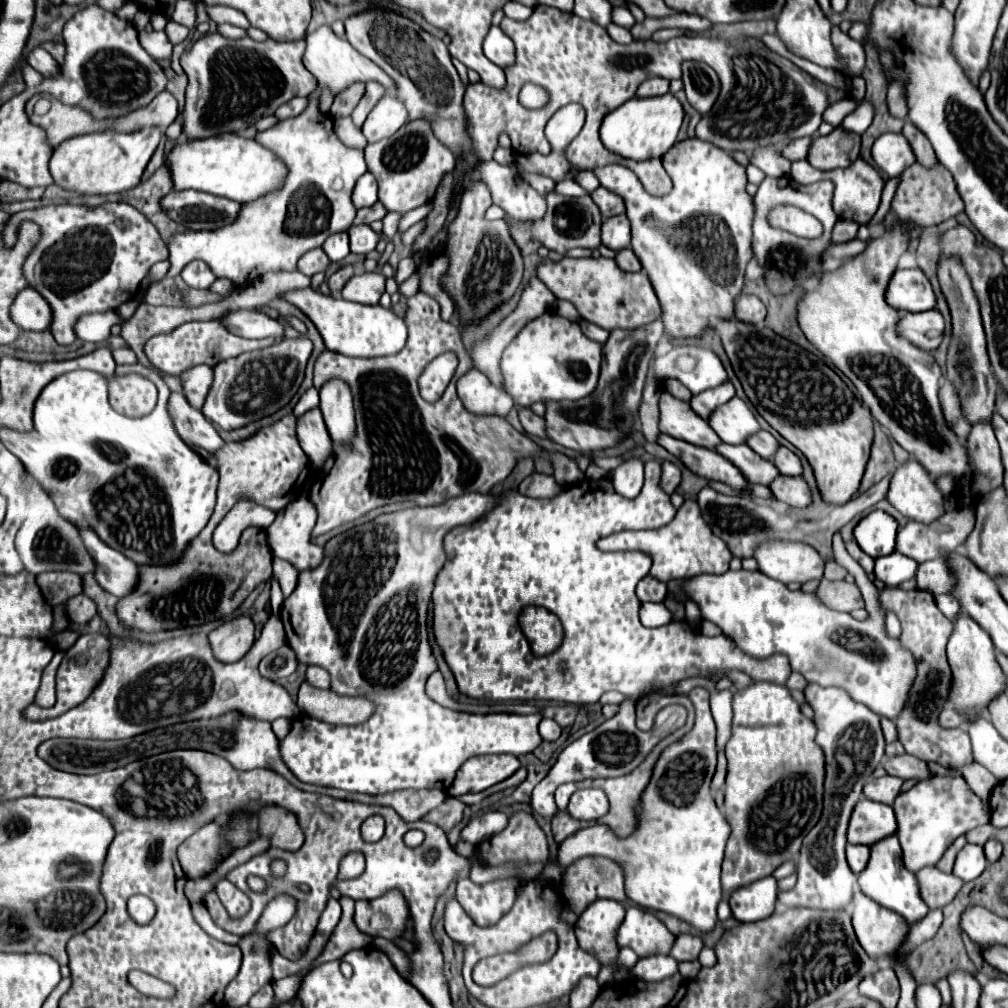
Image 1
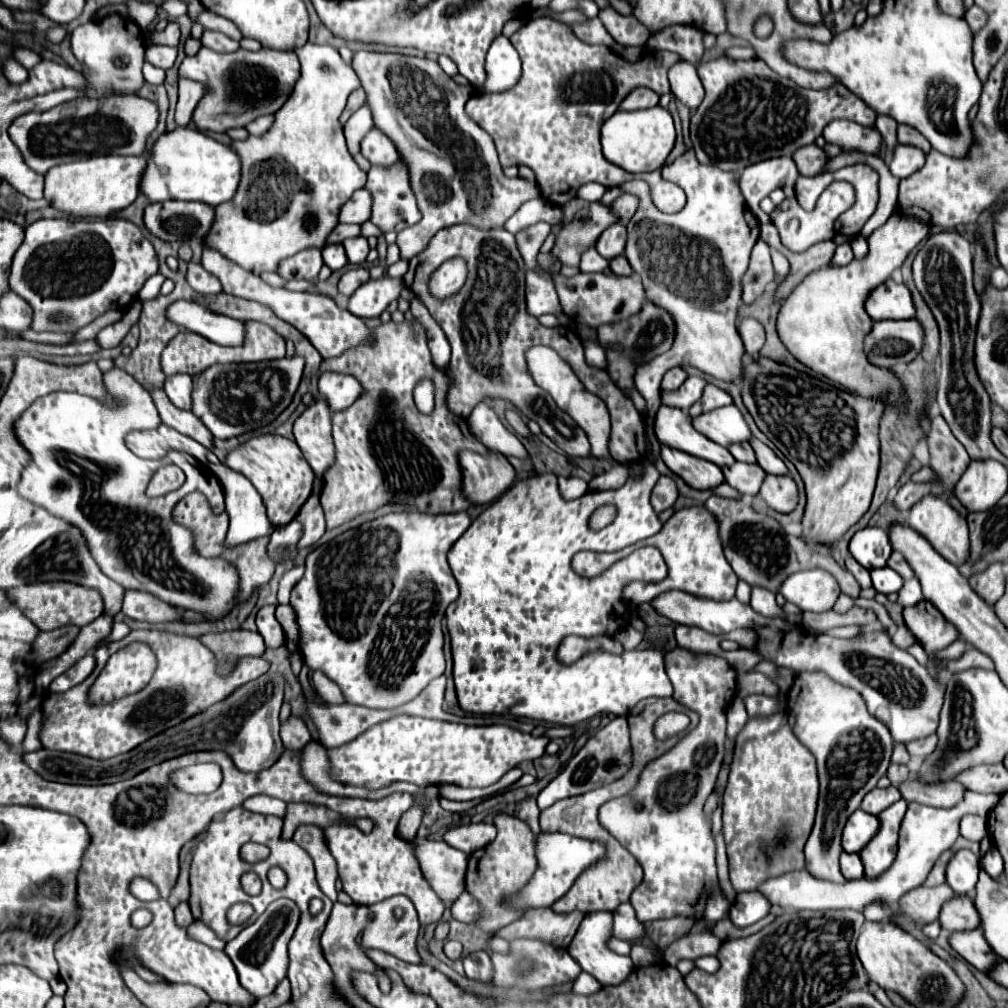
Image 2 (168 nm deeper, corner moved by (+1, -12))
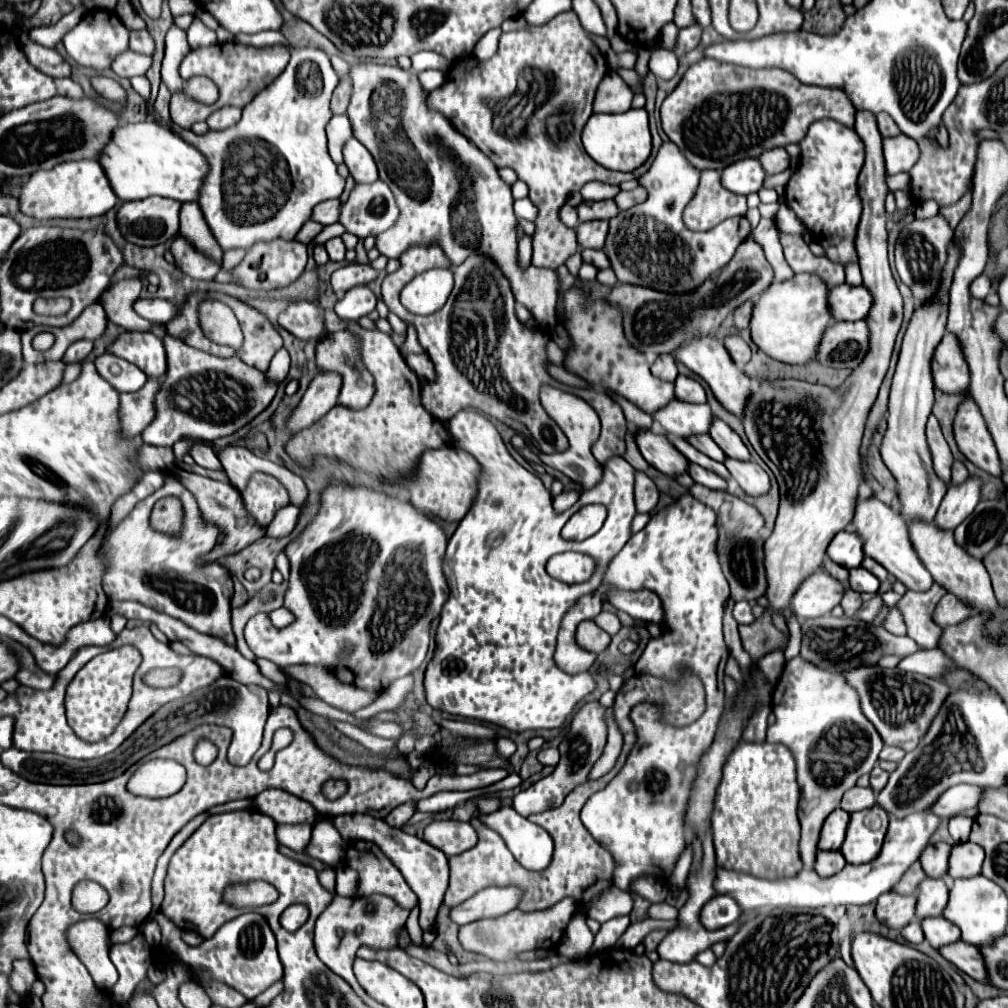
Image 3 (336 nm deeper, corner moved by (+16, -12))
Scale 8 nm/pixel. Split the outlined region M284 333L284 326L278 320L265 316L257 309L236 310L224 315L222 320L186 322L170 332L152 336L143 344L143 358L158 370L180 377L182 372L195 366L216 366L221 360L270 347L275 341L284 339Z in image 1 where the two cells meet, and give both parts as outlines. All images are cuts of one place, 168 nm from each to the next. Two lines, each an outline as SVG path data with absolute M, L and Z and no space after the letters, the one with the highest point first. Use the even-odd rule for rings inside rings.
M257 309L231 311L222 317L222 323L230 333L243 338L272 338L275 341L285 338L284 326Z
M222 320L210 321L191 321L181 324L178 328L162 334L156 334L143 344L143 358L156 366L158 370L167 372L173 376L179 376L182 372L187 372L190 368L207 364L207 366L216 366L221 360L235 358L251 352L261 350L274 345L275 339L248 339L236 336L230 333L223 325Z

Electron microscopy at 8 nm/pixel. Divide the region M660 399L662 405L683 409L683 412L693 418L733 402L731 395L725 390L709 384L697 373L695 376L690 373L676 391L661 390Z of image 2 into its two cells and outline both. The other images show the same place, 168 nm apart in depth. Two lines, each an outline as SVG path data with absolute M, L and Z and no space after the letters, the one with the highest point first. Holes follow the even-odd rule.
M690 373L687 380L676 391L660 391L661 404L680 408L688 413L691 405L699 400L707 383L699 374L695 373L693 376L693 373Z
M707 383L699 400L692 404L691 409L688 410L688 415L696 418L704 412L714 411L714 409L728 406L732 402L731 395L727 394L725 390L721 390L721 388L714 386L714 384Z

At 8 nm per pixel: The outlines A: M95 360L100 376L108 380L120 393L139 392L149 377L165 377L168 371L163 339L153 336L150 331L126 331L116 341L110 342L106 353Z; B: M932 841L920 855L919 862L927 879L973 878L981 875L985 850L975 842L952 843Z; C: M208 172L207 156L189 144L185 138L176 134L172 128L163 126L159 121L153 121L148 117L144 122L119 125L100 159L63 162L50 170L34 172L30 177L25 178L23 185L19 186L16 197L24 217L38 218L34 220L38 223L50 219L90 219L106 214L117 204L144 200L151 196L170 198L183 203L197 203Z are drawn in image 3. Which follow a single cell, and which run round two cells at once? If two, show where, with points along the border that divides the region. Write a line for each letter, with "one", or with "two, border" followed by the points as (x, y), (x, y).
A: two, border (106, 351), (124, 357), (148, 377)
B: two, border (952, 843), (948, 859), (947, 874), (949, 877)
C: two, border (100, 159), (110, 186), (120, 202)

